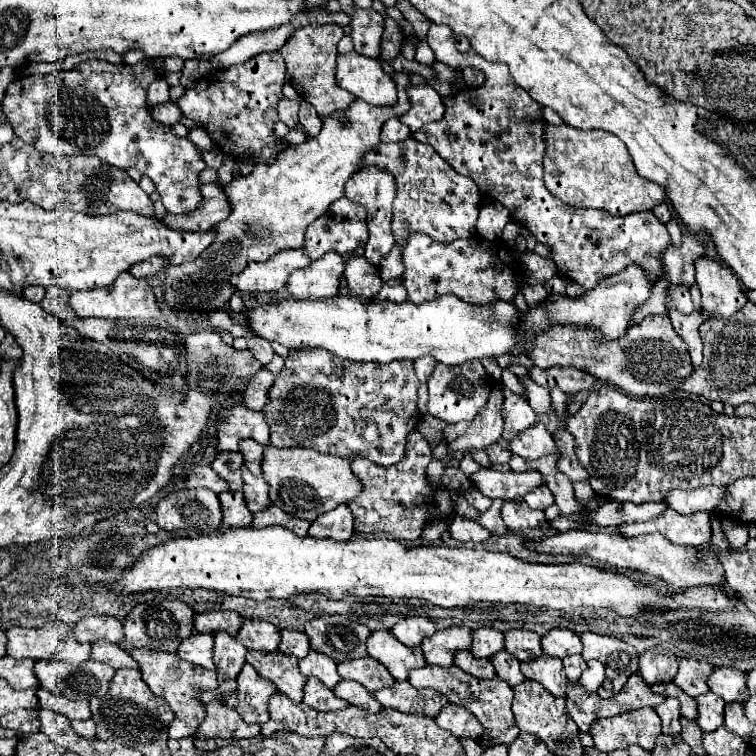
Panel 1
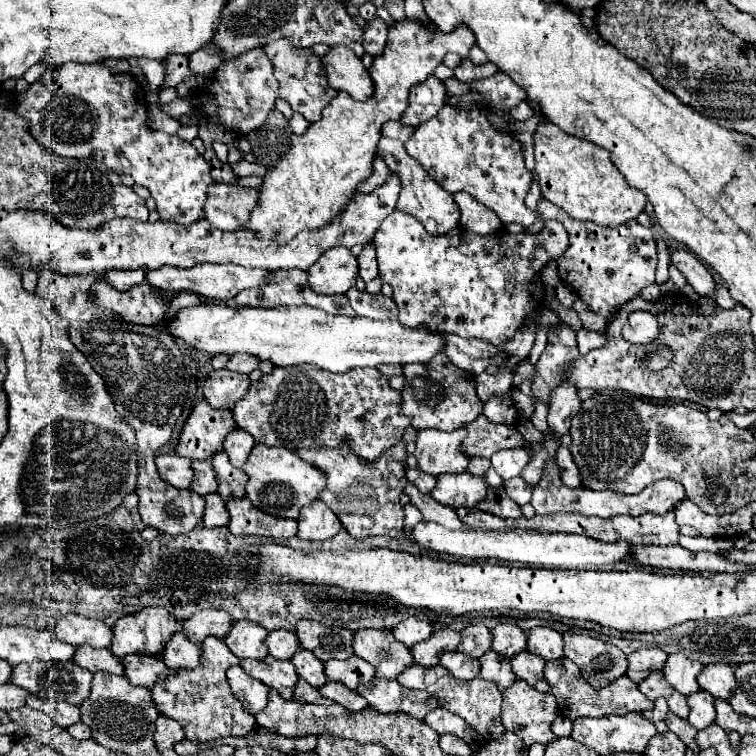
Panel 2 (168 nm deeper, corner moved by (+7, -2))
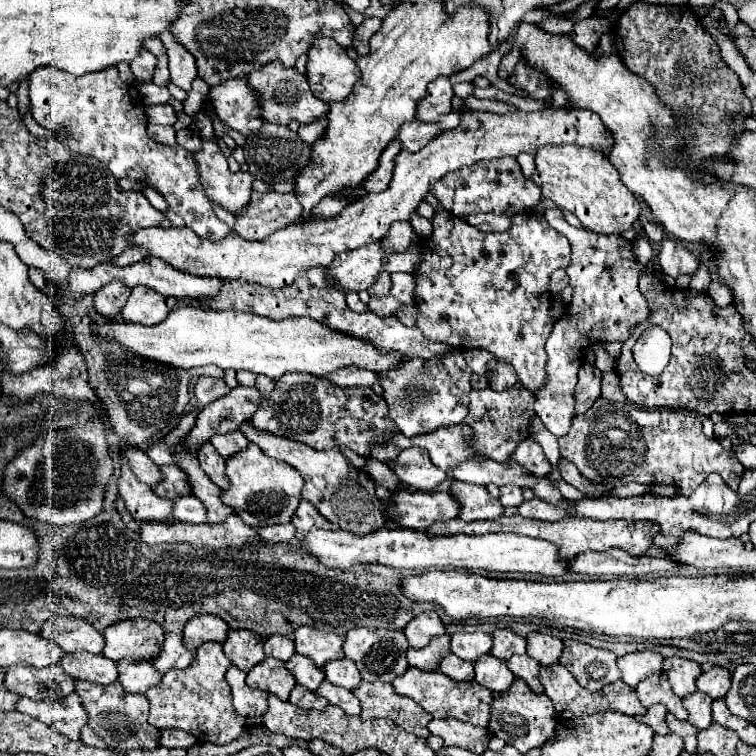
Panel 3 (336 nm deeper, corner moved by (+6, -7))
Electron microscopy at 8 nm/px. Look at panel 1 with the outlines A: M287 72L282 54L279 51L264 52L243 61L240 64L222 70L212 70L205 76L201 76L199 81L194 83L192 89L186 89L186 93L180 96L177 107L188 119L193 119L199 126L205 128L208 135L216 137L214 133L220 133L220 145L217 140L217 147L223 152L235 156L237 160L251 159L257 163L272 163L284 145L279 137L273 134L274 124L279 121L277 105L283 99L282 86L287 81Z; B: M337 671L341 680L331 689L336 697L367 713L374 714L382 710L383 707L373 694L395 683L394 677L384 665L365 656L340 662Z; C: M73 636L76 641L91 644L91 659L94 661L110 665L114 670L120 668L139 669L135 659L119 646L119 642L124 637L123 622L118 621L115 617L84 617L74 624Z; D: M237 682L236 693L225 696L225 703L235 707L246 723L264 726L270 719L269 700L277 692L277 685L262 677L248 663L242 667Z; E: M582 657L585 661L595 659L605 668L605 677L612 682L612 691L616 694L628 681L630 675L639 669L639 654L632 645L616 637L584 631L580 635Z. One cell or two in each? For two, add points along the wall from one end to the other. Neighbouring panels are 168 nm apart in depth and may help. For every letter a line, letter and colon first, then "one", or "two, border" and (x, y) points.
A: one
B: two, border (341, 680), (344, 678), (353, 679), (373, 693)
C: two, border (91, 644), (99, 638), (104, 638), (118, 644)
D: one
E: one

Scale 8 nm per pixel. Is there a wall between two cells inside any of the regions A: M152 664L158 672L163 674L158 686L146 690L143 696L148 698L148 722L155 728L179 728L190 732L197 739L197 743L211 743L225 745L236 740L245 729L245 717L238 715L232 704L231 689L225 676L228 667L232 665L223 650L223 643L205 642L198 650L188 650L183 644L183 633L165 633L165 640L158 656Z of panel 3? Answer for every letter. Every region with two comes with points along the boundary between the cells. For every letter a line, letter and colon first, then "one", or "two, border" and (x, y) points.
A: two, border (195, 651), (188, 665), (182, 668), (168, 669), (163, 675)

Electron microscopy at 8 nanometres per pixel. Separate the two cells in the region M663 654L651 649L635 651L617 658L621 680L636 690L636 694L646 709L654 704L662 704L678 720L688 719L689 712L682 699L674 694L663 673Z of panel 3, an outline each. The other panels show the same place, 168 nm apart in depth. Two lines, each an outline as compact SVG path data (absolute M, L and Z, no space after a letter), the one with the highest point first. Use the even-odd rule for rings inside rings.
M651 649L635 651L617 658L617 665L621 671L621 680L636 689L636 685L645 678L663 673L663 654Z
M665 673L645 678L636 685L636 694L646 709L654 704L662 704L678 720L688 719L689 712L684 708L682 699L674 694Z

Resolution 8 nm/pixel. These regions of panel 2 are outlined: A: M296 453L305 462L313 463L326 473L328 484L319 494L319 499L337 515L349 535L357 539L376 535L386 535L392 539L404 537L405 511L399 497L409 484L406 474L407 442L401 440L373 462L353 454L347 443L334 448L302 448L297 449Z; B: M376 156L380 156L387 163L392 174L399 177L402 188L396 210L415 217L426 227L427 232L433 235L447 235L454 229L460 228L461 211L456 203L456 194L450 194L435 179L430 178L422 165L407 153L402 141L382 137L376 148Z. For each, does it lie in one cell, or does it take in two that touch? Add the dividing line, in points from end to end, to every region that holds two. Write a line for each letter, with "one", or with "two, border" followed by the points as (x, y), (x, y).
A: one
B: one

